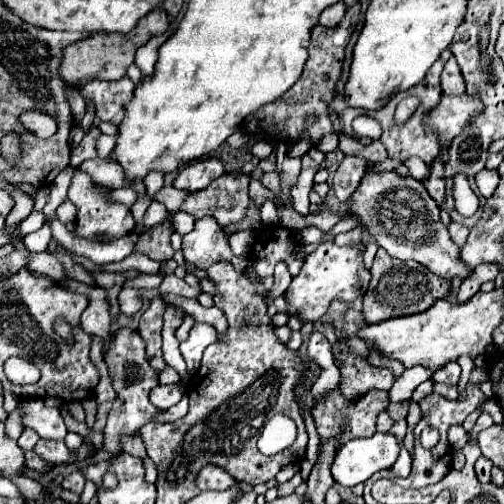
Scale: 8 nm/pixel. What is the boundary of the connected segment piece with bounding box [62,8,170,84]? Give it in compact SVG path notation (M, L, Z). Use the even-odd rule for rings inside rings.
M162 8L152 10L146 14L138 26L128 34L92 34L86 40L78 40L70 44L64 52L62 62L62 78L66 78L70 84L80 84L82 80L122 80L126 76L128 66L134 62L134 52L144 46L152 36L164 34L170 26L168 14Z

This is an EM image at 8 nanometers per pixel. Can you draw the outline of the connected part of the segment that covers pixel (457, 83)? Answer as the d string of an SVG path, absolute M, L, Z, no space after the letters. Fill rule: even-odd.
M450 56L450 60L446 62L440 80L442 80L442 90L444 92L460 92L460 90L464 90L464 78L462 78L462 72L460 72L454 56Z

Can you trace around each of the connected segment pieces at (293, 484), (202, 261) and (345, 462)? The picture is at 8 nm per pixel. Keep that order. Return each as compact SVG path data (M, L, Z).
M298 472L298 474L292 476L288 482L284 482L284 484L278 486L278 496L290 496L290 494L294 494L294 490L296 490L300 484L302 484L302 474Z
M210 216L198 218L194 230L182 236L182 252L184 258L198 268L210 268L220 260L230 262L238 274L243 274L247 267L247 259L232 254L226 244L224 230Z
M376 432L370 438L346 442L334 462L332 478L342 486L356 486L366 482L372 474L386 470L400 454L400 440L390 432Z

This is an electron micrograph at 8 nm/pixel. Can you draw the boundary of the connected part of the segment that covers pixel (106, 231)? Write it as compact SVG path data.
M74 180L68 200L78 208L74 234L92 242L112 242L134 230L134 218L124 204L110 204L82 180Z

